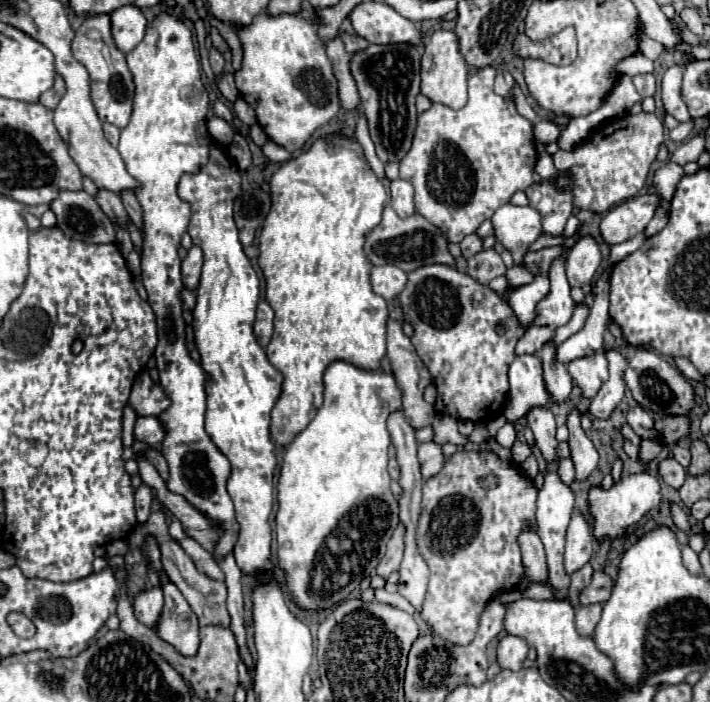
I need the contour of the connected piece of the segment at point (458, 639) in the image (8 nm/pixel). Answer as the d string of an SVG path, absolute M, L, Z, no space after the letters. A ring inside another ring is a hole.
M475 449L475 451L457 451L455 455L451 455L443 469L425 479L425 485L423 485L423 503L421 503L421 517L419 517L419 525L417 525L417 551L419 555L425 559L425 563L429 565L429 587L427 587L427 603L423 603L423 609L421 609L421 619L431 623L433 627L433 633L445 641L451 641L453 645L469 645L477 633L477 627L479 627L479 617L481 613L485 611L485 607L489 605L489 601L493 601L495 593L499 591L515 591L525 575L525 569L523 569L523 561L521 561L521 549L519 549L519 535L523 531L537 531L537 521L535 521L535 513L537 513L537 495L539 495L539 487L523 475L521 467L519 465L513 465L513 461L503 461L495 451L481 451L481 449ZM481 477L495 477L495 487L491 487L489 491L483 489L481 485Z

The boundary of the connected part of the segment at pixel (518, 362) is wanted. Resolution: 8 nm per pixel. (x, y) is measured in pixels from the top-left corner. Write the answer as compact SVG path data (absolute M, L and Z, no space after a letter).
M521 355L509 367L509 397L505 405L505 419L517 423L535 407L545 407L551 401L543 379L541 359L537 355Z

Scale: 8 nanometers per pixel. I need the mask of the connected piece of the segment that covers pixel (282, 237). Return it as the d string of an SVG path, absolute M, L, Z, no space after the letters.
M319 137L295 159L285 161L269 181L271 211L259 237L259 267L265 275L265 297L275 311L275 335L267 345L267 359L285 377L283 393L271 413L271 435L275 443L287 445L301 433L323 405L323 373L335 359L349 361L363 369L379 369L385 357L387 301L371 289L371 269L363 249L367 235L381 223L387 191L373 173L353 137L327 141Z

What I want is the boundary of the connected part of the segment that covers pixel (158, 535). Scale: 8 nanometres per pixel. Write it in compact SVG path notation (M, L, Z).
M157 509L157 511L151 511L149 519L145 525L137 525L130 537L129 548L134 549L141 546L145 537L155 537L159 549L161 549L161 563L163 563L163 569L169 577L169 581L183 593L183 597L187 599L189 607L193 609L193 613L197 615L199 619L199 627L205 627L205 625L219 625L219 627L229 627L231 623L231 617L229 617L229 611L227 611L227 605L225 605L225 599L227 599L227 587L223 581L213 581L209 579L205 573L199 573L193 559L171 539L169 535L169 523L167 523L167 515L163 509Z

